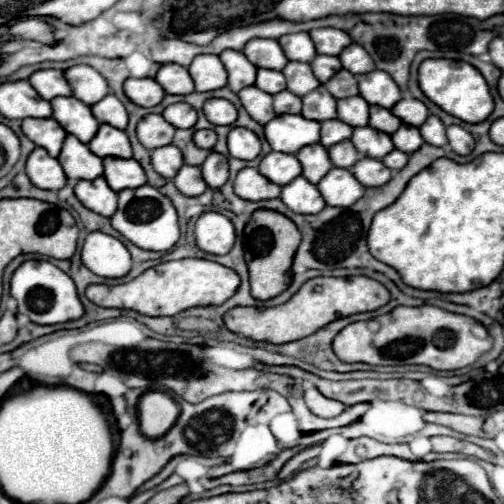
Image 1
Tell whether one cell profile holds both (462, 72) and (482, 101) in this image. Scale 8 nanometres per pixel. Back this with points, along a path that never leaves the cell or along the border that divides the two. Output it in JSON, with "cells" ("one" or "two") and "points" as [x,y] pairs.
{"cells":"one","points":[[475,94]]}

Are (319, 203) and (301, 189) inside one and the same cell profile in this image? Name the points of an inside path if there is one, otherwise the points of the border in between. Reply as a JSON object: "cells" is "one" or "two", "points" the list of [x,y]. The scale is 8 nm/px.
{"cells":"one","points":[[314,207]]}

